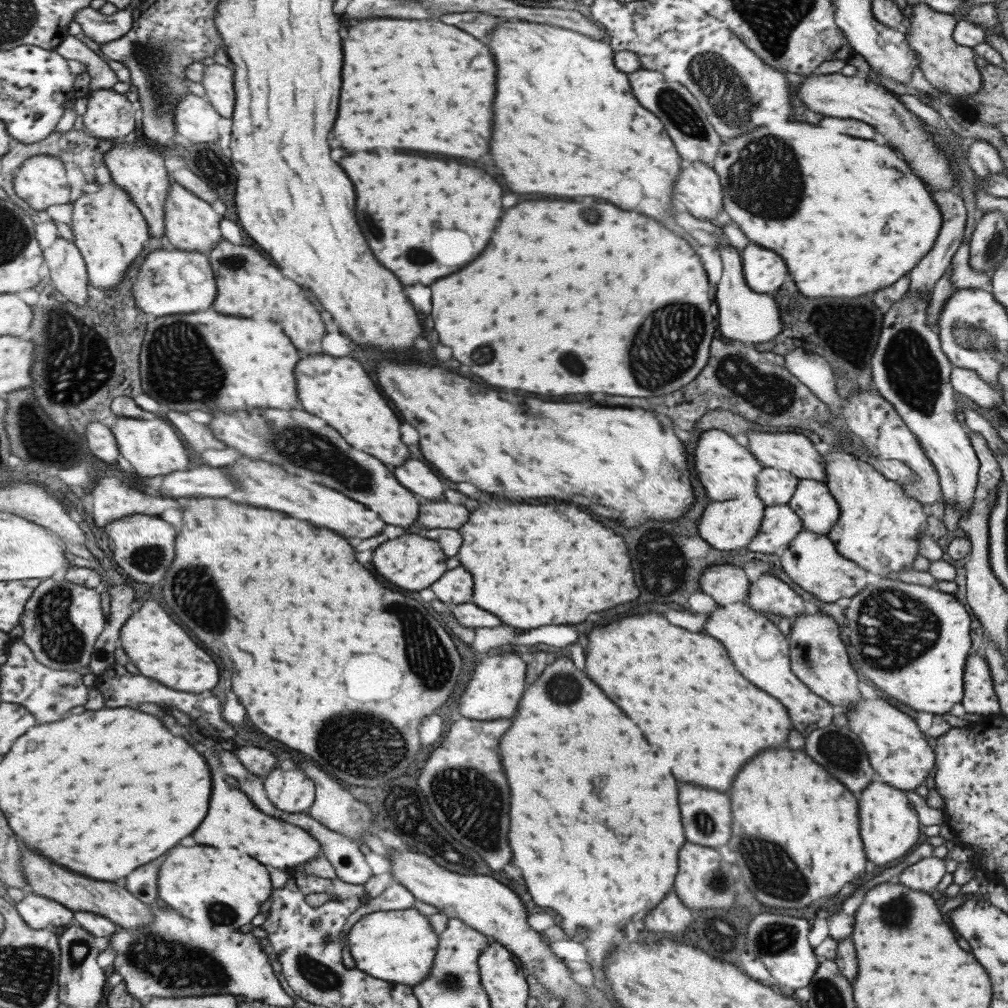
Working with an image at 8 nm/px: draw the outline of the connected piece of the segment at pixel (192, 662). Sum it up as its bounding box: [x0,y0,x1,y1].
[121,600,219,692]

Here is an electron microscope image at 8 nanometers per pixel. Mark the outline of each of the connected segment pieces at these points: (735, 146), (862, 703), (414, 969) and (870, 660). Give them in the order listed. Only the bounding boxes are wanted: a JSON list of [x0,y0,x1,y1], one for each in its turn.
[[712,122,942,298],[844,698,935,792],[345,907,437,987],[844,580,971,715]]

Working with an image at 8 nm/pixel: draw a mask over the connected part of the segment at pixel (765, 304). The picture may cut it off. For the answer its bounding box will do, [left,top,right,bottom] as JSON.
[714,242,781,346]

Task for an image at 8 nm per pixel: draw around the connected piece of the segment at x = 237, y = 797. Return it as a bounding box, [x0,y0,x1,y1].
[193,748,324,873]

